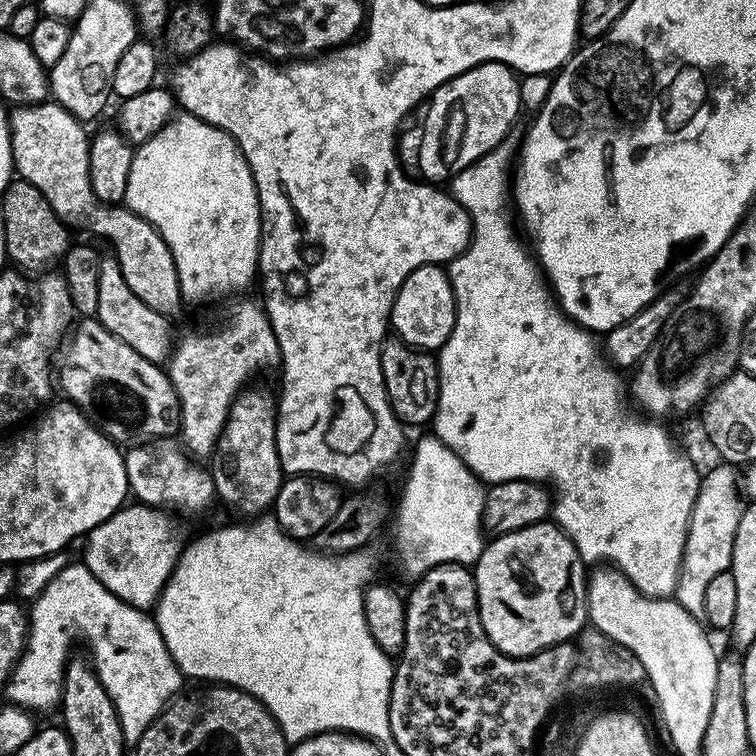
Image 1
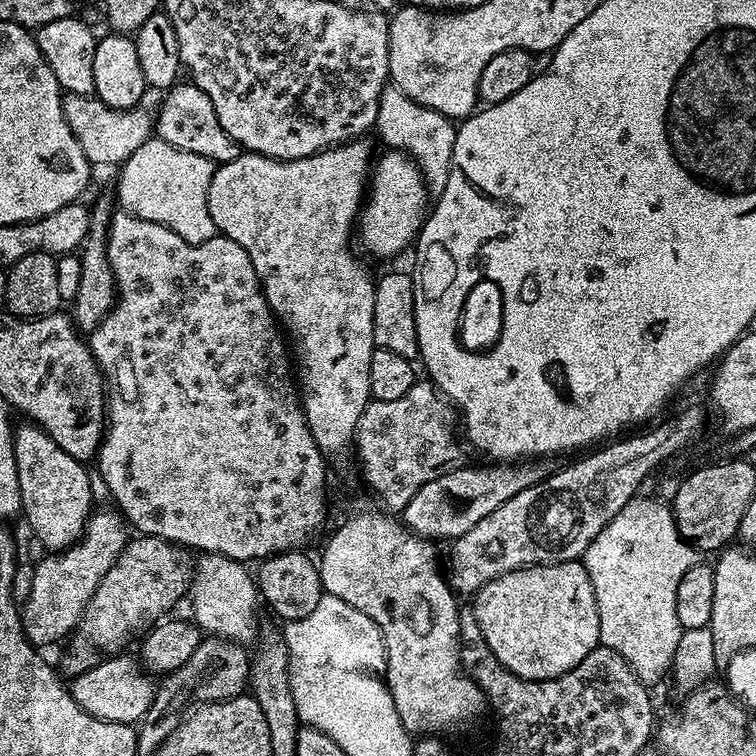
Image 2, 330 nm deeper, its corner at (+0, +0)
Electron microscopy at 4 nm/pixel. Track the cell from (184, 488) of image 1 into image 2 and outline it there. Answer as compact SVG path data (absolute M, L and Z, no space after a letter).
M204 554L194 564L194 575L190 589L190 601L192 600L191 619L201 633L208 636L218 636L222 640L235 640L237 644L244 646L255 641L258 635L258 619L256 620L256 600L258 604L258 589L253 573L247 572L245 565L238 560L231 560L225 556L213 556Z

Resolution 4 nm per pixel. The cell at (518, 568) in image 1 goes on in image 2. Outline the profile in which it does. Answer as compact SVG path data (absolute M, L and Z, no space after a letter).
M564 560L560 564L530 564L513 572L494 578L482 586L474 596L474 607L478 626L494 650L498 662L514 674L527 680L553 680L555 676L566 674L586 654L590 654L602 640L596 588L590 582L587 567L580 560Z

